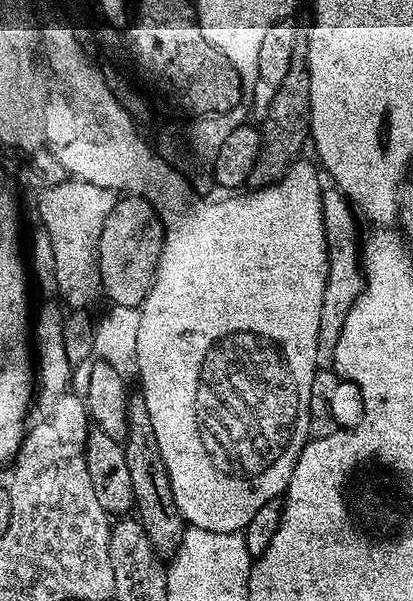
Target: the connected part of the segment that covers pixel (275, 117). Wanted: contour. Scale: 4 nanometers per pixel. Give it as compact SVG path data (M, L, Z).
M293 65L292 70L286 76L286 80L281 86L275 87L272 103L268 106L268 119L262 125L262 133L260 135L260 155L258 156L258 164L254 164L254 172L248 178L248 186L259 188L261 186L273 186L275 182L280 182L284 178L289 177L292 165L296 162L296 157L307 147L310 142L310 131L312 129L312 105L310 104L310 96L308 95L308 80L306 70L303 65Z

